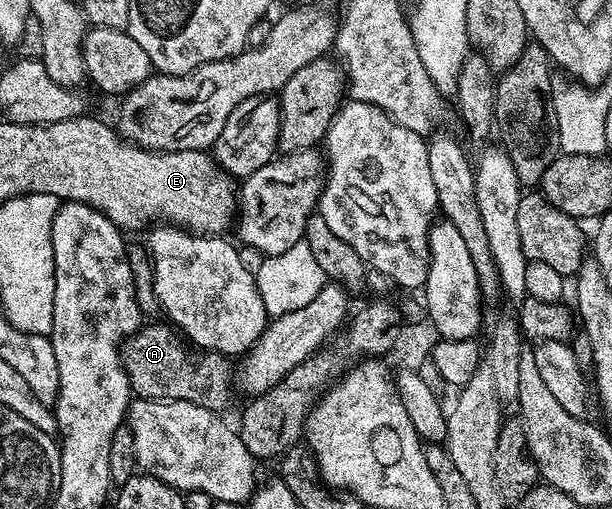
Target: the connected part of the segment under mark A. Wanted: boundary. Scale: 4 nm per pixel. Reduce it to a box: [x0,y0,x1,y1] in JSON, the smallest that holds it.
[122,323,236,413]

